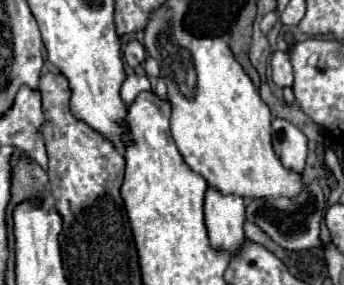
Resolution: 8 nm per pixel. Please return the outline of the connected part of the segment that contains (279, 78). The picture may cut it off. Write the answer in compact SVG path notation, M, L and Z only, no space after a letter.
M273 52L271 70L273 70L273 82L279 88L287 88L293 84L293 70L291 70L291 62L287 58L287 52Z

